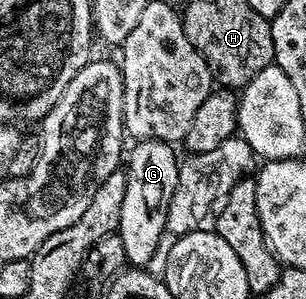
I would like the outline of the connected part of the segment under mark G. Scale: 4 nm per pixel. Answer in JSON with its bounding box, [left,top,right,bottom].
[117,140,180,267]

